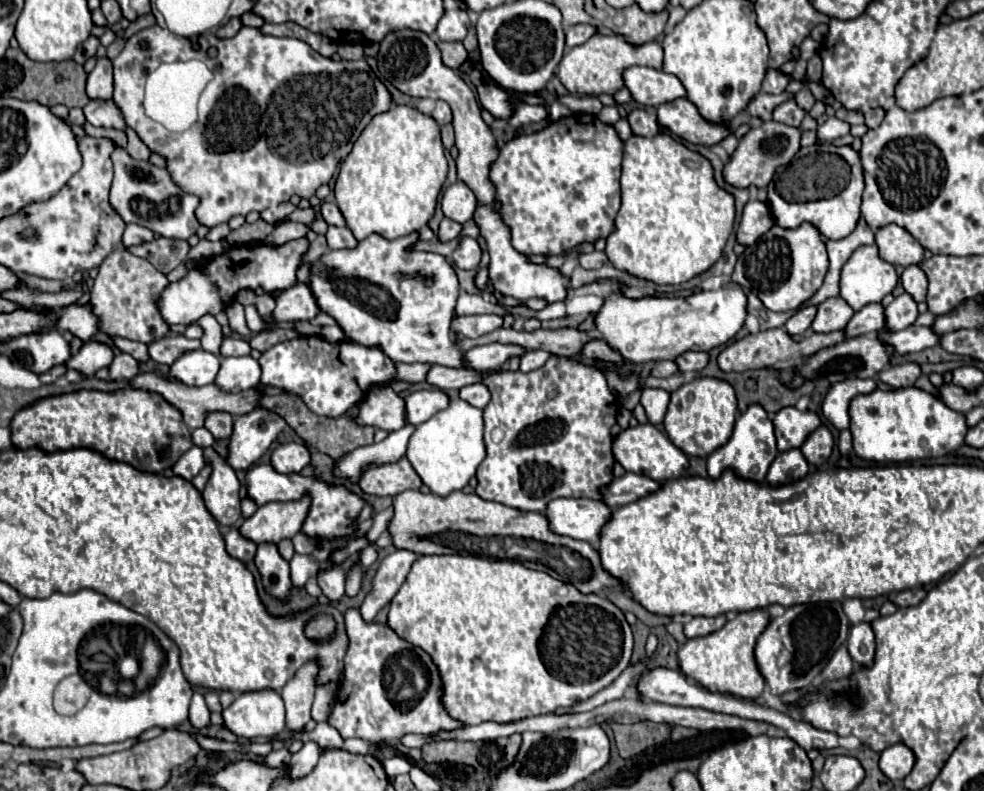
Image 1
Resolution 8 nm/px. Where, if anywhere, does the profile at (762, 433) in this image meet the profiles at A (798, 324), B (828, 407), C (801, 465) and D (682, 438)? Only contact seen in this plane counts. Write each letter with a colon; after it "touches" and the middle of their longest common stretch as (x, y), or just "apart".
A: apart
B: apart
C: touches (770, 465)
D: touches (728, 439)

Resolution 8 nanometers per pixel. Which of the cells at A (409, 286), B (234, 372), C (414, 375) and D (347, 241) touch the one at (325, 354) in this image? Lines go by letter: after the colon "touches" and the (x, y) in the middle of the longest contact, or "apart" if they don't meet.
A: touches (373, 345)
B: touches (260, 371)
C: touches (395, 371)
D: apart

